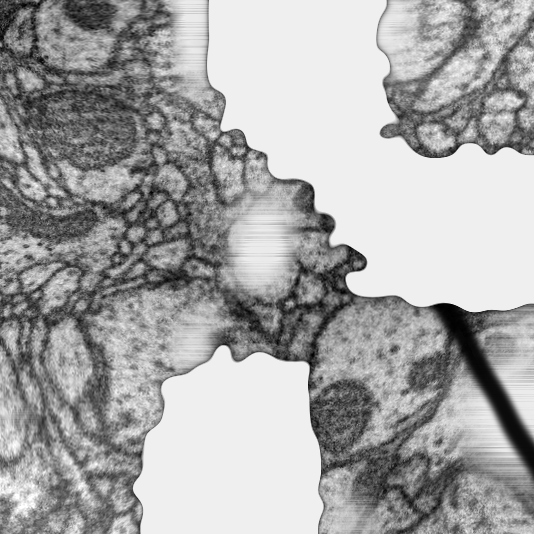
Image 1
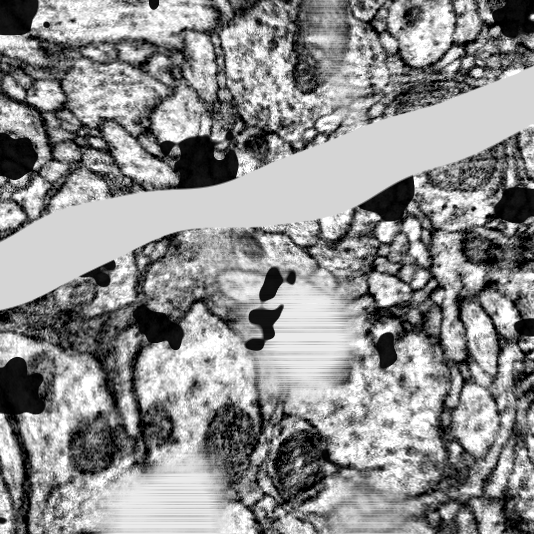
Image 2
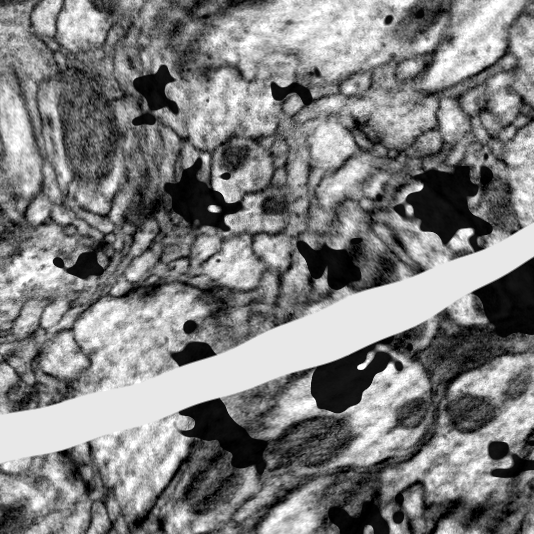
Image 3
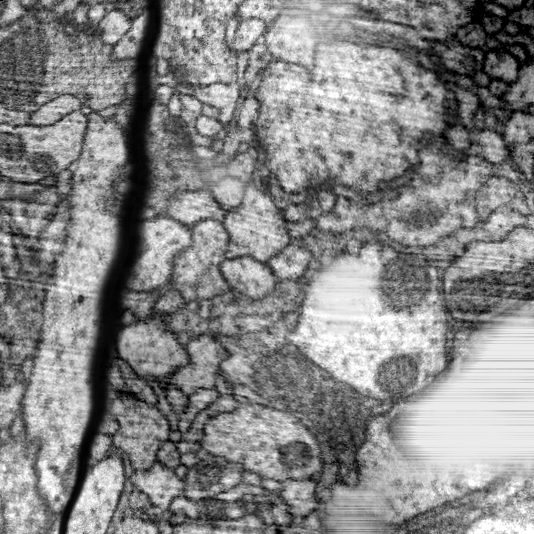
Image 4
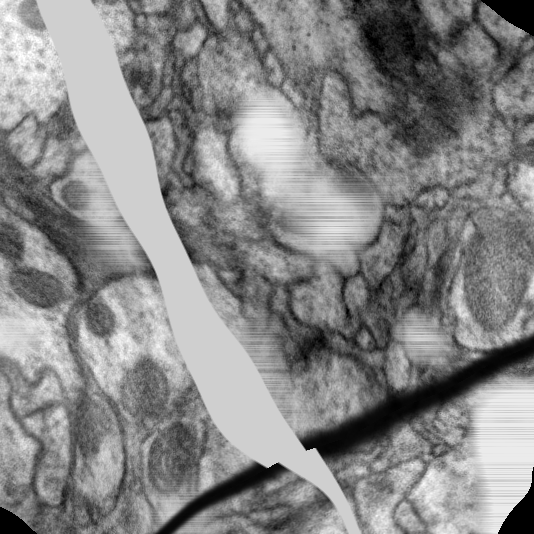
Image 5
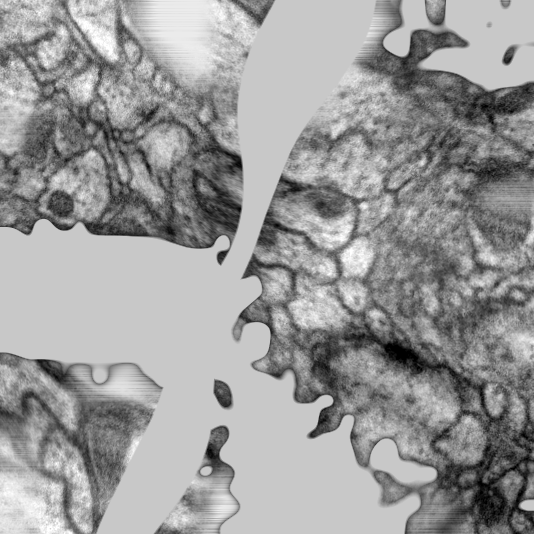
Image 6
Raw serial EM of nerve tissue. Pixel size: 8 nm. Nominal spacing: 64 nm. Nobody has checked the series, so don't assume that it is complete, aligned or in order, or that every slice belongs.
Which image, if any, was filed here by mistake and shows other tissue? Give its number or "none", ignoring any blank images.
none

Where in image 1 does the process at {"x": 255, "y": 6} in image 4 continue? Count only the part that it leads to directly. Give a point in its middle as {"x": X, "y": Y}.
{"x": 34, "y": 277}

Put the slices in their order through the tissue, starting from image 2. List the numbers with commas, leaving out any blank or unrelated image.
2, 1, 5, 3, 6, 4

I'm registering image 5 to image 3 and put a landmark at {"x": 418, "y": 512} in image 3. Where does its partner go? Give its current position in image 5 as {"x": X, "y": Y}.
{"x": 33, "y": 394}

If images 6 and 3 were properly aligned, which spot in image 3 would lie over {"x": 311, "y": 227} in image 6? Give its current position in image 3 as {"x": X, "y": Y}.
{"x": 241, "y": 186}

